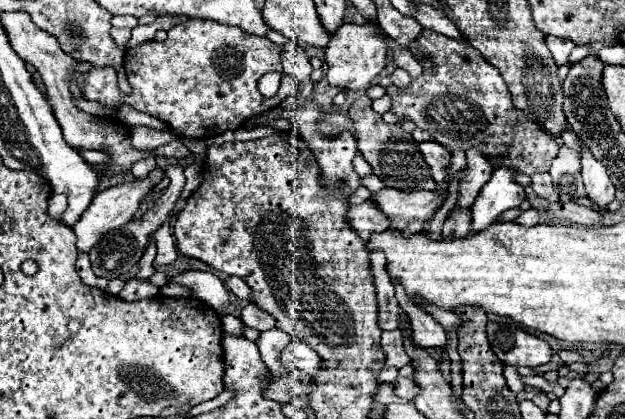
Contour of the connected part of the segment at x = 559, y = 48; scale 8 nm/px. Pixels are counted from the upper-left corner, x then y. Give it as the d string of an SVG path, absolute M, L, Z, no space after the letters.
M547 36L547 46L553 54L553 60L561 66L567 62L571 50L575 48L575 44L571 44L571 40L563 40L563 38L553 38L553 36Z

